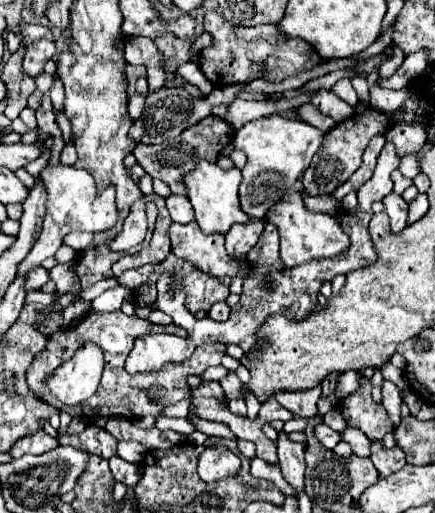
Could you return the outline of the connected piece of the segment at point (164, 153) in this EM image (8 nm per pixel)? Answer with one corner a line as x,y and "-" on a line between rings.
207,116
203,118
199,124
187,128
185,132
181,132
179,136
171,138
171,142
163,142
163,144
137,144
133,154
137,158
137,162
145,168
145,172
151,178
159,178
165,184
169,184
171,194
181,194
187,196
187,190
183,186
183,178
185,174
189,174
199,160
209,160
209,162
217,162
217,156
221,154
221,150
233,142
233,126
227,124
223,118
219,116

